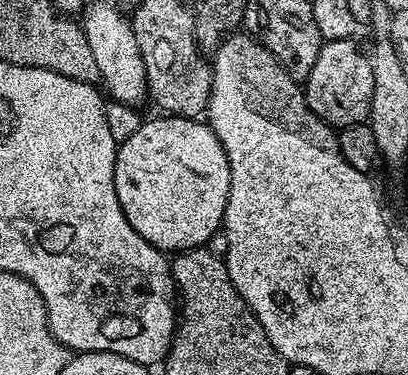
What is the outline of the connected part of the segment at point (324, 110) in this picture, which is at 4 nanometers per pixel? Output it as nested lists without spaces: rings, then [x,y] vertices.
[[[346,38],[324,42],[317,64],[309,72],[305,93],[309,108],[332,128],[364,121],[370,115],[373,100],[373,68],[370,57],[359,51],[358,41]]]

